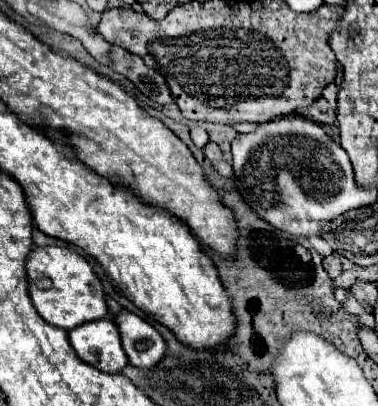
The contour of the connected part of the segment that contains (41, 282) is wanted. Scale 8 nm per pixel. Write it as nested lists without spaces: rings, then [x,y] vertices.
[[[59,246],[35,248],[27,258],[27,276],[29,294],[37,312],[53,326],[73,330],[83,322],[101,320],[109,314],[101,280],[93,272],[91,264],[69,248]]]

